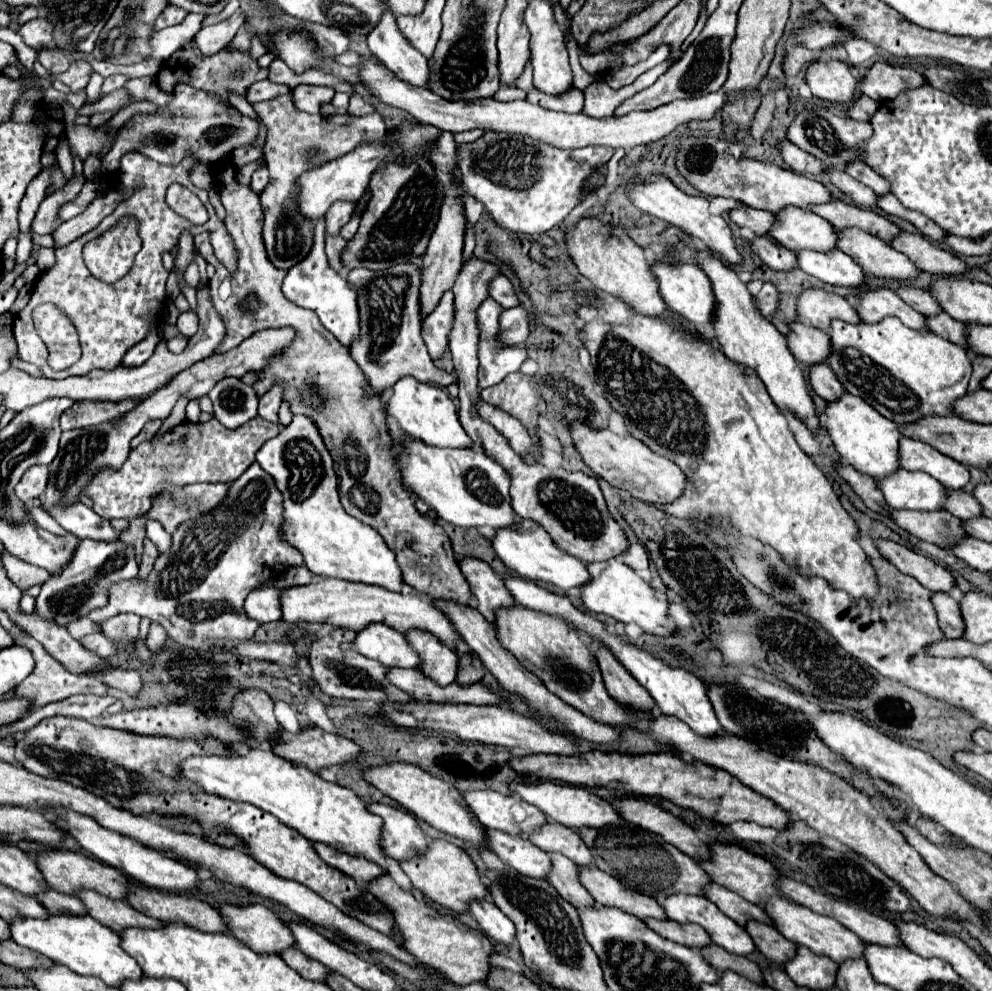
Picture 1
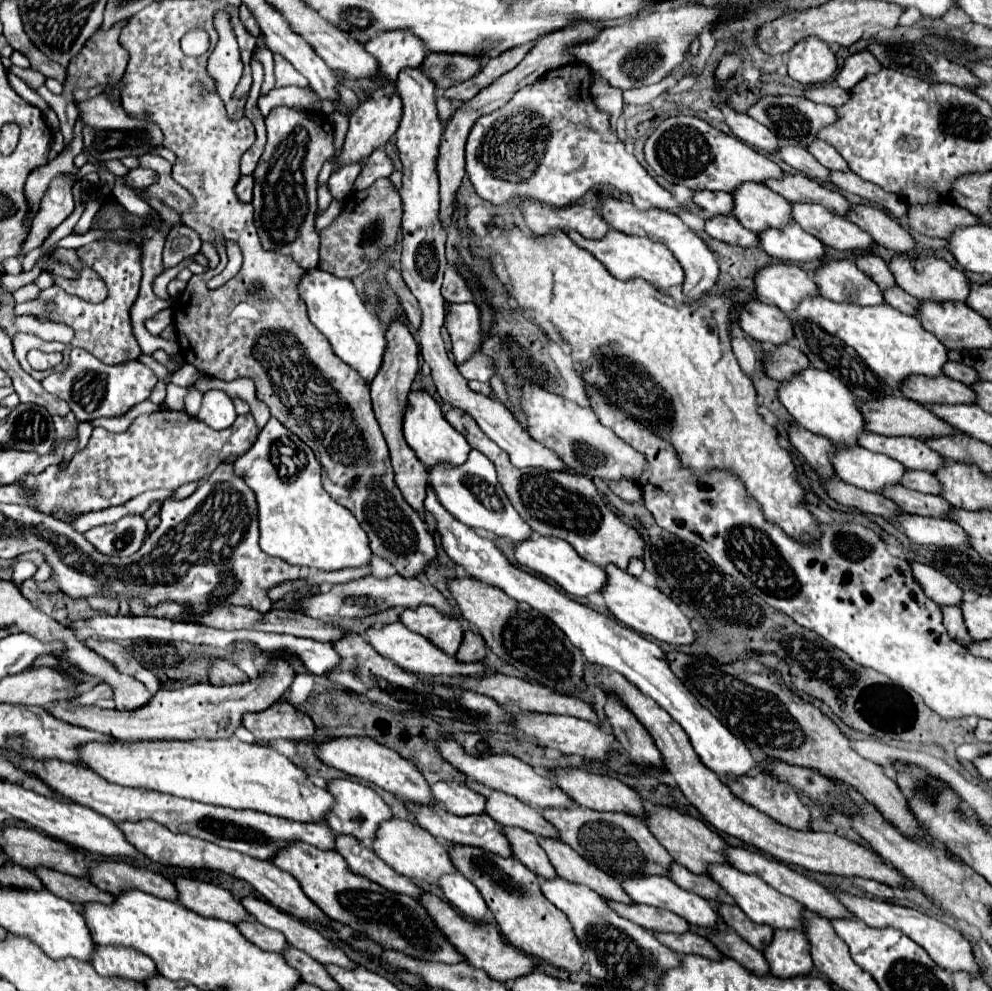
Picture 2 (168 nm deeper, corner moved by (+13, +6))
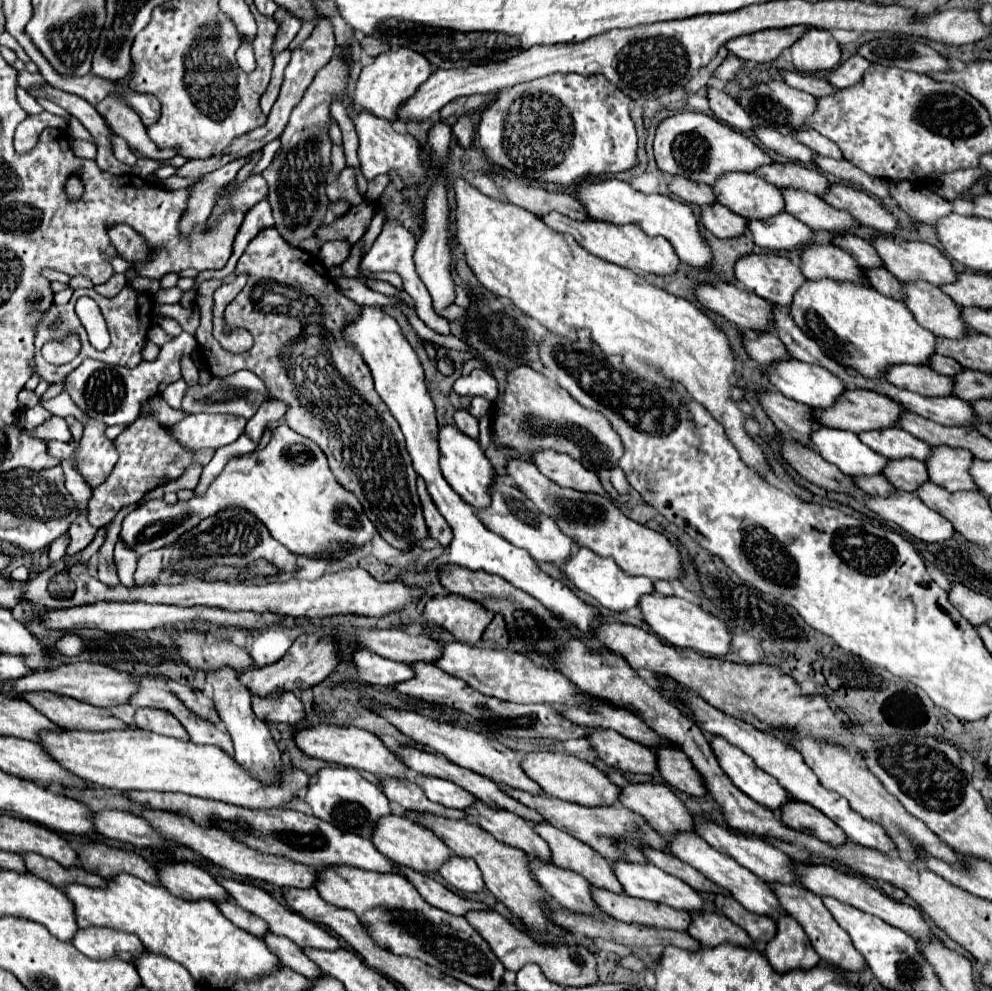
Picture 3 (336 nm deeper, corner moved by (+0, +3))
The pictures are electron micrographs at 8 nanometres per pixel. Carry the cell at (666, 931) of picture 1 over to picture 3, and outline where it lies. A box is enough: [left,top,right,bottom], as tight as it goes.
[590,887,690,931]

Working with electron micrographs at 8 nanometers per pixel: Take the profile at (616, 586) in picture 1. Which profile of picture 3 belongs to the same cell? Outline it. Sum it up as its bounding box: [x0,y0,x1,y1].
[640,593,732,657]

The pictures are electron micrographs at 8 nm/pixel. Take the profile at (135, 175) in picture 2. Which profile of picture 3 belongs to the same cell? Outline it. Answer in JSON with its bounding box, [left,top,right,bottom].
[178,17,336,177]

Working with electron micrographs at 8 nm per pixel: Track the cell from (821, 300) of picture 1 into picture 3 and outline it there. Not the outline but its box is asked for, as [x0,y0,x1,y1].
[734,253,806,307]

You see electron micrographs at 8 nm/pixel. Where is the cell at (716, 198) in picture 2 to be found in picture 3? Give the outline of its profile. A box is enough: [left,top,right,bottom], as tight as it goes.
[668,175,716,205]

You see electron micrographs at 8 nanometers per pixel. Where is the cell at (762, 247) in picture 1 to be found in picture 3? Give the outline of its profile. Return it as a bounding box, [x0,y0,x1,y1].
[700,203,746,239]

